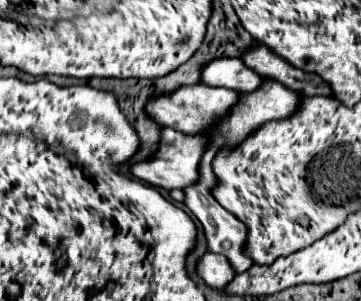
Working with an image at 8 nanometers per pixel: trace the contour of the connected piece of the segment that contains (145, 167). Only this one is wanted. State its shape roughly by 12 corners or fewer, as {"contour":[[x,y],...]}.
{"contour":[[163,127],[155,157],[129,167],[157,189],[197,181],[207,139]]}

